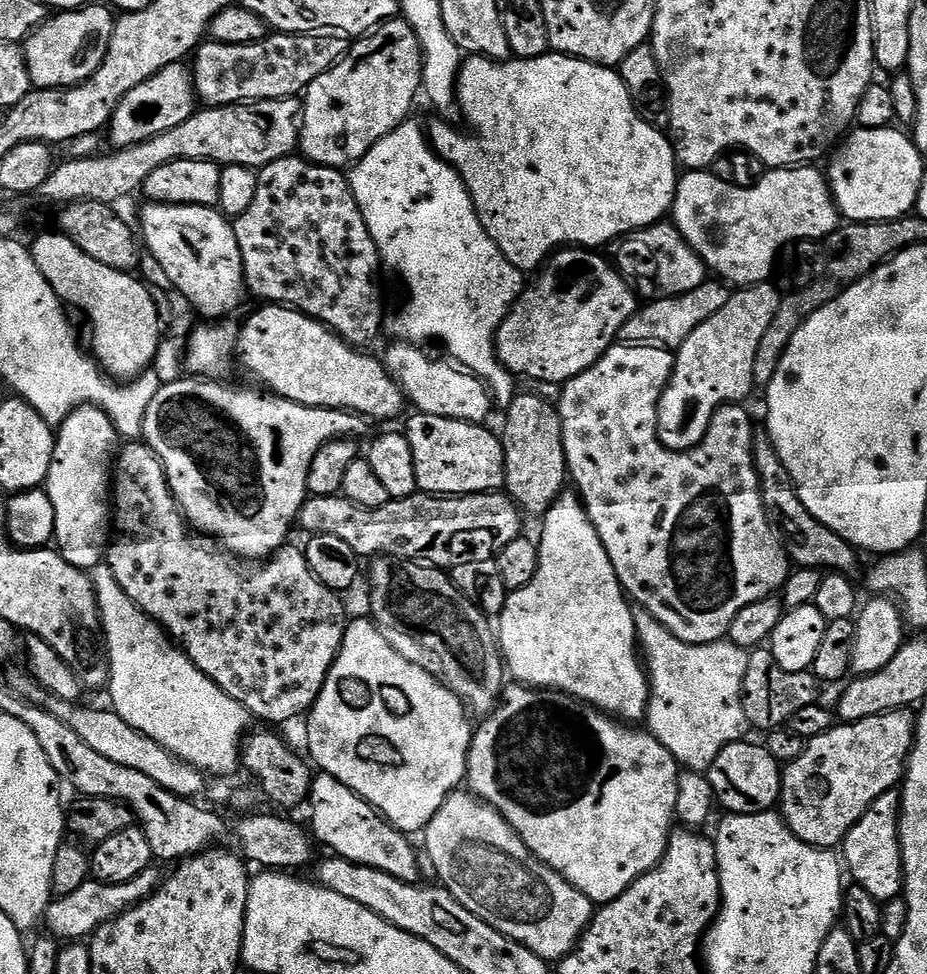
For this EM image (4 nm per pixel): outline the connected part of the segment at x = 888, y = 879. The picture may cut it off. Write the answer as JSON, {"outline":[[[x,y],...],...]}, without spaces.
{"outline":[[[899,787],[886,790],[886,794],[877,798],[874,806],[870,806],[870,810],[858,818],[842,845],[842,864],[851,883],[862,886],[870,898],[881,902],[898,898],[904,891],[904,863],[900,849],[900,794]]]}

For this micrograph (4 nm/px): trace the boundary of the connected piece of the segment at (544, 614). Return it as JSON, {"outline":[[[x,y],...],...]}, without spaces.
{"outline":[[[572,490],[561,492],[550,510],[544,513],[542,523],[544,524],[540,536],[538,535],[538,543],[540,545],[538,574],[534,574],[534,582],[530,582],[530,586],[526,586],[517,592],[509,592],[506,606],[500,611],[498,617],[498,623],[500,623],[500,628],[498,624],[498,643],[511,679],[530,688],[565,692],[568,696],[572,696],[578,701],[597,708],[604,715],[613,717],[621,722],[643,721],[648,715],[650,689],[648,686],[648,674],[645,665],[642,663],[641,653],[638,651],[634,614],[632,613],[633,605],[630,603],[623,586],[620,585],[618,574],[610,562],[610,554],[606,554],[606,546],[602,546],[602,538],[598,538],[598,530],[590,522],[589,514],[584,508],[583,501]]]}

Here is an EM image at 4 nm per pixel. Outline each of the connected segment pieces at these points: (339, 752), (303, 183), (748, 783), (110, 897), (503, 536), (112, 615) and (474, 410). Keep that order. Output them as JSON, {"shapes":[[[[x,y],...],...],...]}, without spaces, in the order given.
{"shapes":[[[[353,619],[345,627],[344,641],[340,647],[340,652],[336,656],[336,661],[332,663],[332,669],[328,672],[327,678],[324,679],[324,685],[318,694],[316,703],[307,713],[309,752],[307,752],[307,755],[310,757],[311,763],[321,773],[333,776],[338,782],[344,783],[350,790],[356,792],[366,803],[371,804],[379,812],[379,815],[397,831],[403,834],[412,834],[410,832],[420,834],[428,827],[428,824],[434,818],[434,814],[438,814],[442,802],[446,802],[449,794],[457,791],[465,783],[468,774],[468,751],[472,745],[474,724],[468,721],[470,716],[464,707],[464,703],[441,680],[435,680],[426,670],[422,670],[416,664],[409,664],[406,658],[402,658],[402,654],[398,654],[398,650],[394,650],[394,646],[390,646],[390,642],[386,642],[386,638],[371,619],[355,620]]],[[[299,154],[284,156],[281,160],[270,162],[267,166],[259,169],[258,172],[258,194],[254,194],[254,203],[246,214],[235,217],[234,227],[238,238],[238,250],[242,254],[244,263],[244,283],[247,291],[256,296],[261,296],[261,301],[275,302],[281,306],[291,306],[322,324],[327,324],[337,335],[341,335],[345,341],[353,347],[365,347],[378,334],[382,332],[382,325],[385,323],[384,316],[384,280],[380,277],[382,261],[380,251],[370,234],[370,230],[364,221],[362,210],[352,193],[352,186],[349,177],[339,168],[323,168],[321,164],[311,164]]],[[[763,743],[731,744],[714,758],[706,773],[710,786],[714,786],[716,803],[725,813],[733,816],[771,812],[780,803],[780,777],[782,766],[769,754]]],[[[153,866],[142,870],[138,878],[121,884],[103,884],[102,881],[90,878],[74,894],[58,896],[44,912],[43,923],[48,924],[47,931],[61,942],[84,942],[95,934],[104,924],[111,924],[123,912],[143,902],[148,895],[156,891],[162,883],[159,867]]],[[[499,491],[479,492],[477,496],[454,496],[451,498],[441,498],[431,494],[417,494],[415,496],[407,496],[401,500],[389,499],[386,506],[381,508],[360,508],[354,502],[350,502],[345,496],[339,494],[334,496],[314,496],[309,495],[304,504],[300,508],[299,527],[304,527],[308,531],[309,537],[321,536],[322,534],[330,534],[330,538],[342,538],[342,542],[346,542],[350,546],[350,550],[354,550],[361,558],[395,558],[398,560],[414,560],[423,562],[431,567],[441,570],[450,570],[454,566],[462,566],[462,562],[486,562],[487,560],[495,560],[499,556],[502,549],[510,546],[510,542],[514,542],[514,538],[518,538],[522,534],[520,528],[520,520],[522,521],[522,513],[516,507],[507,495],[501,494]]],[[[101,562],[97,568],[91,569],[90,575],[96,587],[104,642],[108,645],[110,678],[106,692],[112,695],[111,711],[118,713],[122,722],[130,722],[134,730],[146,734],[146,738],[154,738],[158,746],[172,752],[179,760],[194,765],[209,777],[228,778],[242,764],[242,741],[249,731],[249,712],[213,680],[206,678],[202,670],[195,668],[187,655],[165,635],[160,625],[134,602],[130,602],[130,598],[126,598],[126,590],[118,586],[118,578],[114,578],[114,570],[107,563]]],[[[396,342],[391,345],[393,348],[389,350],[388,353],[385,354],[385,356],[382,356],[382,363],[384,366],[384,369],[387,370],[387,372],[390,374],[390,378],[392,381],[397,384],[398,387],[401,388],[402,391],[404,391],[404,398],[405,401],[409,405],[412,404],[417,413],[426,415],[426,416],[441,416],[442,418],[450,418],[451,420],[461,420],[462,422],[466,422],[467,424],[484,424],[485,421],[487,421],[487,416],[491,414],[492,408],[494,409],[494,401],[492,399],[492,393],[488,391],[488,385],[484,383],[483,380],[480,379],[479,376],[472,375],[471,372],[457,366],[455,363],[449,362],[447,359],[444,360],[431,360],[430,357],[427,356],[426,353],[423,352],[423,347],[417,346],[415,343],[412,342]]]]}

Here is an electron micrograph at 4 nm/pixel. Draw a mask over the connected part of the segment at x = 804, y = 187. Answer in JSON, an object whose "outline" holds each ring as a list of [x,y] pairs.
{"outline":[[[797,166],[765,173],[749,188],[740,188],[739,183],[727,184],[708,170],[685,171],[676,181],[671,223],[704,259],[709,273],[732,286],[771,281],[776,255],[784,244],[823,241],[842,223],[827,175],[821,169],[819,172],[816,166]]]}

